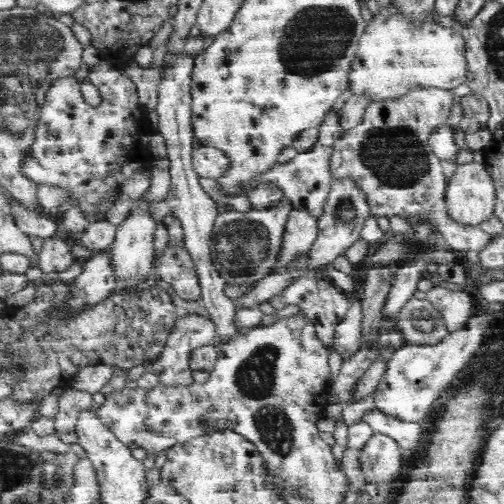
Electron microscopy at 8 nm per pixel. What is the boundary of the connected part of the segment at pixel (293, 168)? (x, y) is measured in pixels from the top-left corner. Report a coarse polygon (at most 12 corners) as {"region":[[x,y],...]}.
{"region":[[334,109],[309,151],[244,180],[282,189],[292,208],[319,217],[331,189],[334,142],[342,138]]}

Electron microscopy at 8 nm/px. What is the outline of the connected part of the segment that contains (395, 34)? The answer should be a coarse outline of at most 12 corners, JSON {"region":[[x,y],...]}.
{"region":[[393,2],[372,16],[352,96],[401,99],[467,76],[460,28]]}

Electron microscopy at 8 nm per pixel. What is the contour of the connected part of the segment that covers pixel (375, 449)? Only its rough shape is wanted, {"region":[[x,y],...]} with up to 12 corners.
{"region":[[374,433],[359,450],[366,483],[384,489],[402,466],[393,438]]}

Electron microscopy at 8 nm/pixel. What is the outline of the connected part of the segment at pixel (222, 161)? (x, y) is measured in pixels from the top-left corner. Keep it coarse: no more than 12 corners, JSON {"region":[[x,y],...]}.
{"region":[[193,149],[192,166],[199,177],[218,180],[231,160],[223,150]]}

